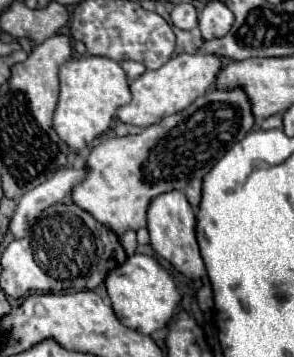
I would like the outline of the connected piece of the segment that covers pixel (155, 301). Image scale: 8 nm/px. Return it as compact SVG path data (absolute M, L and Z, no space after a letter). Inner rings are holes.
M134 253L122 265L112 269L106 275L104 285L118 321L144 335L150 335L156 329L164 329L180 303L180 295L168 271L156 259L142 253Z

